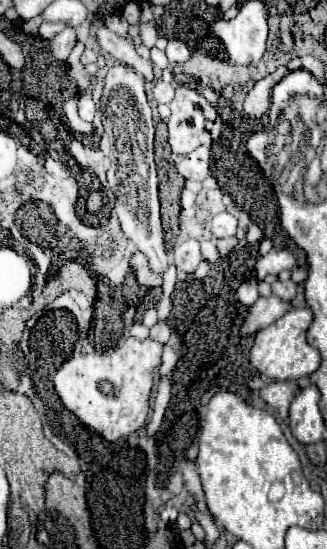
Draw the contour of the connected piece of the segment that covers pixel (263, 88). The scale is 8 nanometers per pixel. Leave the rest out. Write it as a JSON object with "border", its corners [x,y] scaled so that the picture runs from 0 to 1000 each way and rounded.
{"border":[[[853,120],[835,135],[810,138],[804,146],[792,146],[755,171],[749,179],[749,208],[761,215],[798,215],[823,193],[829,193],[829,164],[835,157],[878,135],[884,128],[872,120]]]}

